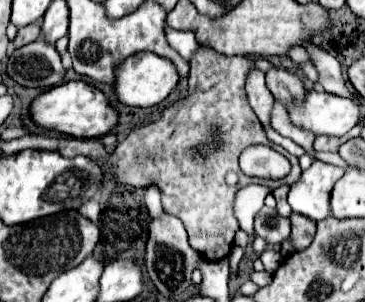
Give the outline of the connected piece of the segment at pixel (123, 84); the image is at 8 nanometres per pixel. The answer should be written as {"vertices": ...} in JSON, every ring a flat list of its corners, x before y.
{"vertices":[[139,52,123,62,123,66,117,70,117,82,115,82,115,92,119,102,127,106,155,106,161,100,165,100,179,84,179,72,175,64,167,58,161,58,151,52]]}

